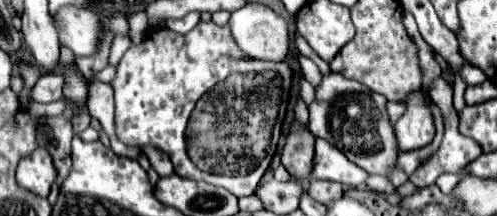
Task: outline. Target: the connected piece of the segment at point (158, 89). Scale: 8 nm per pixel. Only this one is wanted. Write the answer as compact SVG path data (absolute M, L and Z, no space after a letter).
M203 20L185 36L175 34L169 28L149 28L143 44L131 46L125 52L125 56L121 58L117 66L117 74L111 80L111 86L115 92L115 136L119 138L119 142L127 146L153 146L157 150L163 150L165 154L169 154L175 166L175 172L181 178L189 178L197 182L205 180L209 184L223 186L237 198L251 196L261 176L265 174L265 170L251 170L245 176L219 176L219 174L201 172L187 156L185 128L197 100L205 92L213 90L215 84L223 82L229 74L247 74L247 72L263 72L263 70L275 70L282 76L283 86L282 101L273 127L270 151L258 165L269 166L277 150L282 122L286 115L287 95L292 85L293 72L287 66L287 62L275 64L275 62L247 58L235 46L229 34L229 26L219 28L213 22L203 22Z

